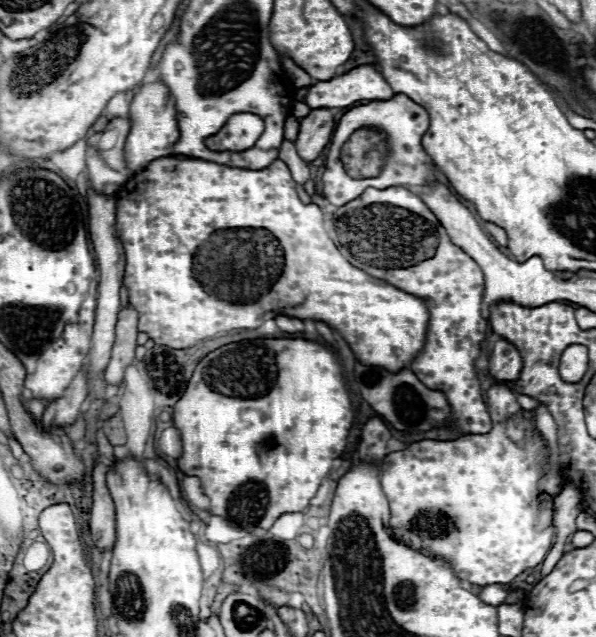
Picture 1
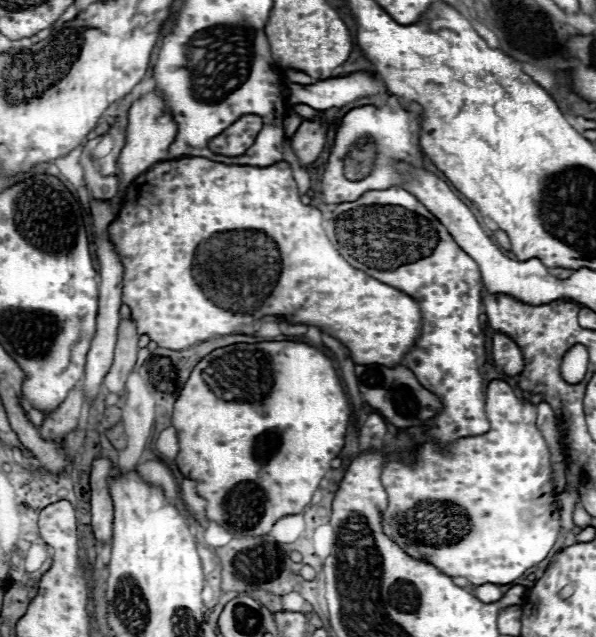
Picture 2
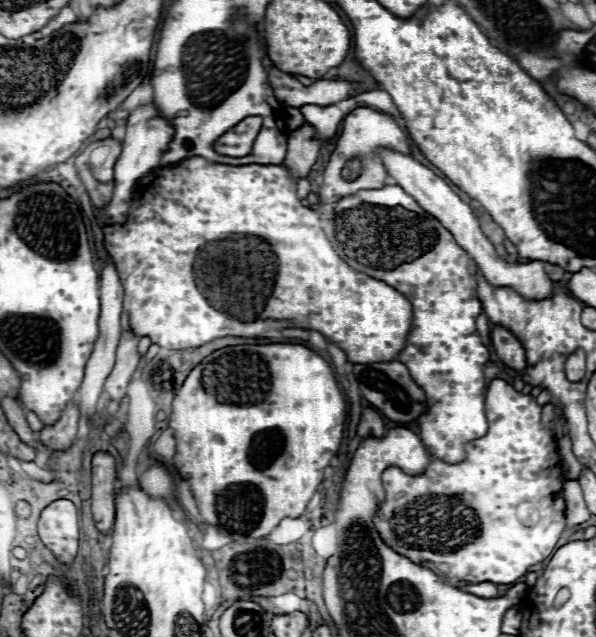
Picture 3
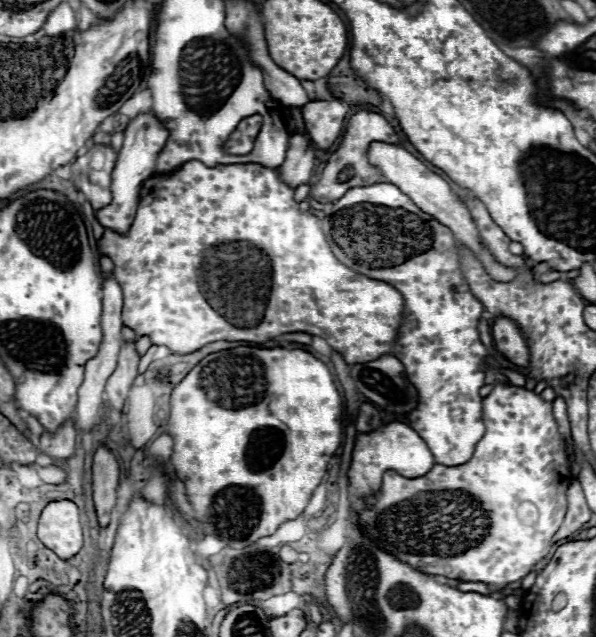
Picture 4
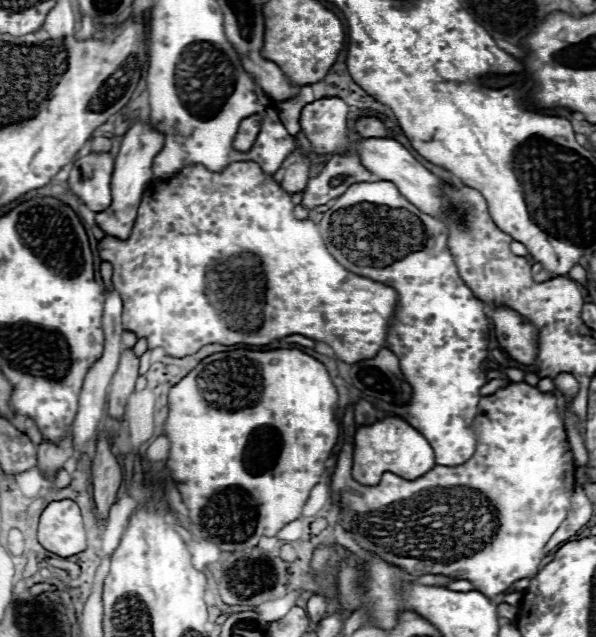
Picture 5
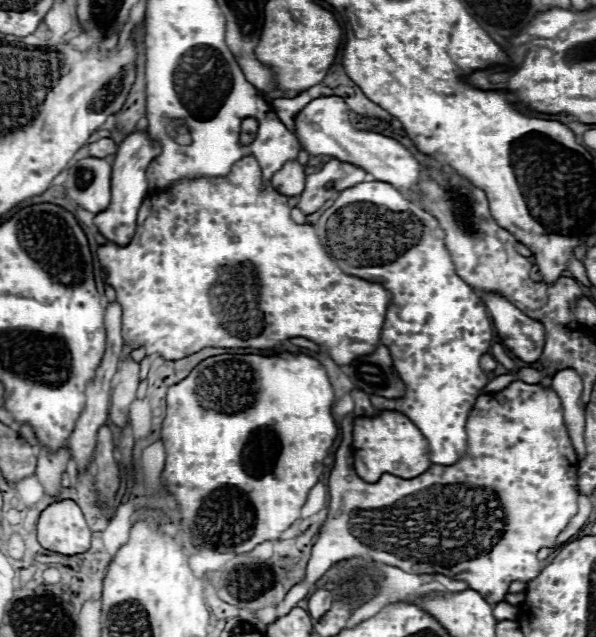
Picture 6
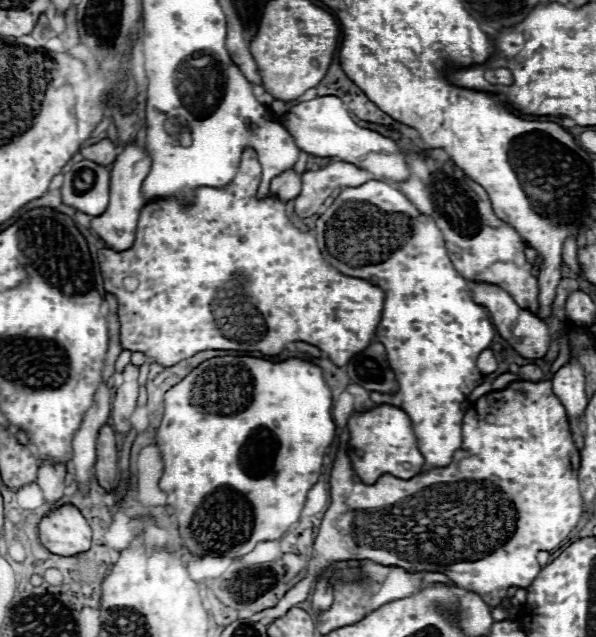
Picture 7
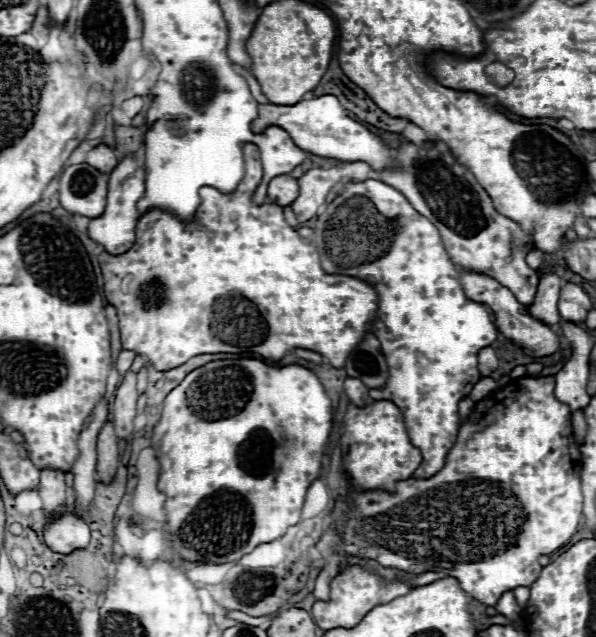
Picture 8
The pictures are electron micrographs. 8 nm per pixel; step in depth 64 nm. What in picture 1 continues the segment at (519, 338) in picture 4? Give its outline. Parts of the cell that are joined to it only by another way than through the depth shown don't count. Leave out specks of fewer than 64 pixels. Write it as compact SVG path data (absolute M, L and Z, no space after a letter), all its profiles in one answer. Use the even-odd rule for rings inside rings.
M500 338L494 344L492 352L494 352L494 366L492 366L492 356L490 356L490 364L488 364L490 374L498 382L516 380L520 376L520 370L522 370L522 358L520 358L520 352L514 348L514 344Z

